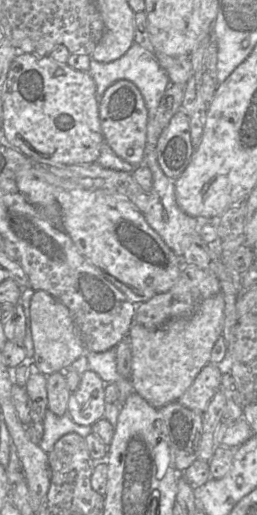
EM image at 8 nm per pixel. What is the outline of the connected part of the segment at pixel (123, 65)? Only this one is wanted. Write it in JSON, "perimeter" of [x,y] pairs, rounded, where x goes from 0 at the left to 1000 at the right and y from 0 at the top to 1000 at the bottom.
{"perimeter":[[[529,83],[506,91],[479,111],[444,120],[389,122],[354,115],[346,144],[370,157],[385,196],[409,177],[455,157],[498,155],[525,163],[560,190],[576,214],[576,235],[599,229],[626,190],[646,173],[665,165],[654,144],[619,124],[603,103],[560,95]]]}

